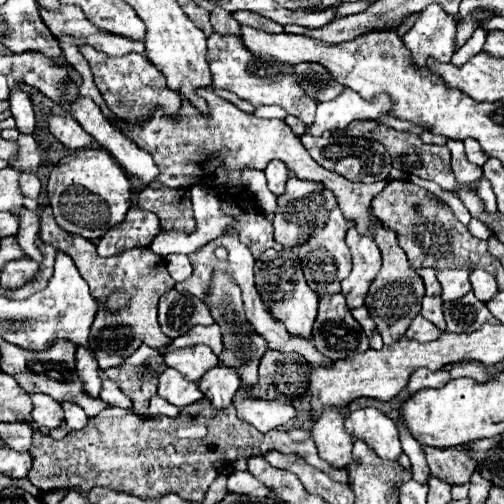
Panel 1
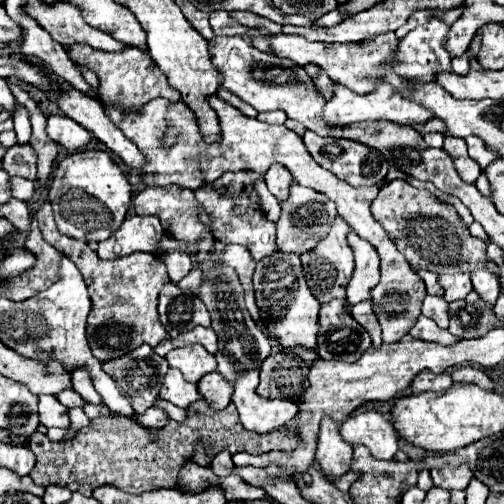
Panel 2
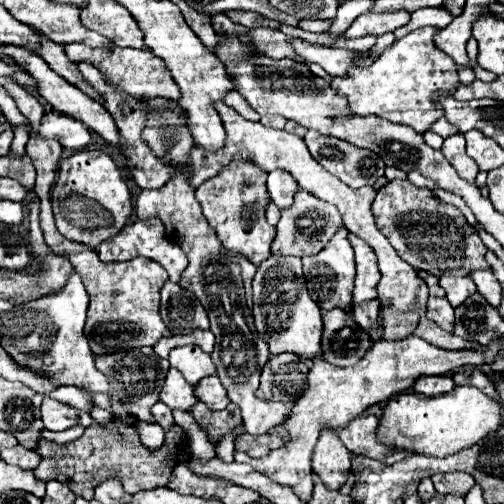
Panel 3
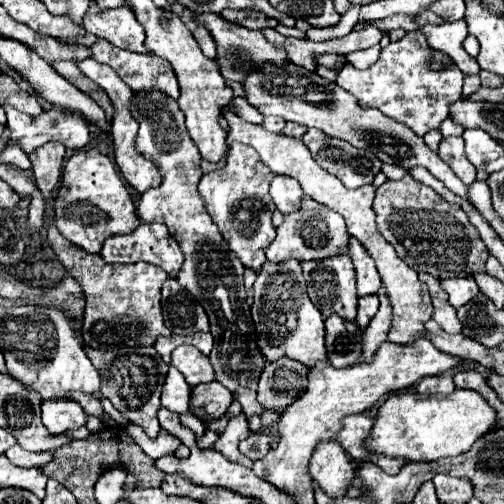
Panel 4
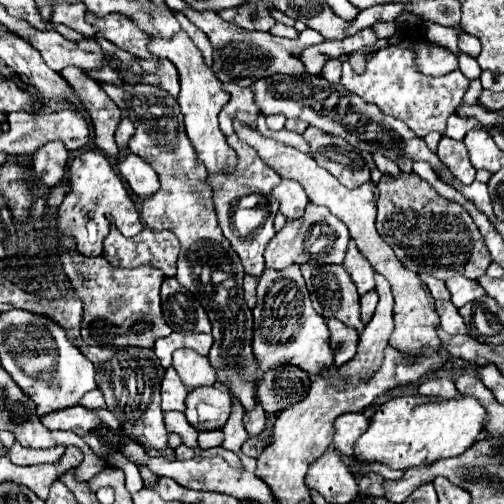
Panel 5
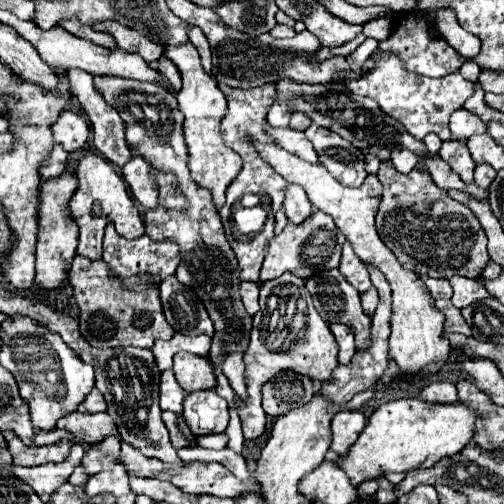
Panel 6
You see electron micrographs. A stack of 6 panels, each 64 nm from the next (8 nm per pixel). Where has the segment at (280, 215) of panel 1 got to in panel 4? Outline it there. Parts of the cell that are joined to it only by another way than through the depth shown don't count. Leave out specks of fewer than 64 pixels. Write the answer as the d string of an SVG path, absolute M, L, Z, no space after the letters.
M304 198L304 204L300 206L300 212L288 214L284 218L284 224L278 228L276 238L272 244L266 248L266 258L268 262L280 264L284 260L324 260L330 256L344 254L348 248L348 230L344 224L344 218L338 212L332 212L330 208L312 202L312 198Z

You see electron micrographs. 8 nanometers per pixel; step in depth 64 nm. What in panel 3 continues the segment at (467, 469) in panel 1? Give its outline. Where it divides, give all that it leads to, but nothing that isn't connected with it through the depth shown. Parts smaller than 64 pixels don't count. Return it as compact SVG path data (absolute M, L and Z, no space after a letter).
M454 472L454 474L434 474L432 476L432 482L434 482L434 488L438 494L458 494L458 496L466 496L472 486L474 486L474 480L472 476L468 476L466 472Z

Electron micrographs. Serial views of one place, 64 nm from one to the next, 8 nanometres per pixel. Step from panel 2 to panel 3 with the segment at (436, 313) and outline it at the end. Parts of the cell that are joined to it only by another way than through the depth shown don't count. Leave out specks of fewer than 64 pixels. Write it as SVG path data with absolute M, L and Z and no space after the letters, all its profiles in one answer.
M428 298L428 314L430 320L434 320L442 330L452 332L454 330L454 308L448 304L446 298Z

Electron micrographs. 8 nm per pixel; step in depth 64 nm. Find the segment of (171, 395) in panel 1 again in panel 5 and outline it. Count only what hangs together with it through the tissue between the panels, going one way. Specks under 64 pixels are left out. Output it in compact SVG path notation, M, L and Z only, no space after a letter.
M168 368L162 380L162 410L178 410L184 412L184 400L188 396L188 390L184 390L184 384L174 368Z

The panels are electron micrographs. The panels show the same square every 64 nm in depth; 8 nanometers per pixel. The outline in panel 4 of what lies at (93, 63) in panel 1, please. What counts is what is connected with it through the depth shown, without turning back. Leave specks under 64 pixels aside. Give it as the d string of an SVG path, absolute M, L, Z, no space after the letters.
M98 40L90 46L92 58L96 62L104 62L112 66L118 76L134 90L160 90L172 98L178 98L178 82L176 74L168 60L152 56L152 54L136 54L128 50L120 50L106 40Z

